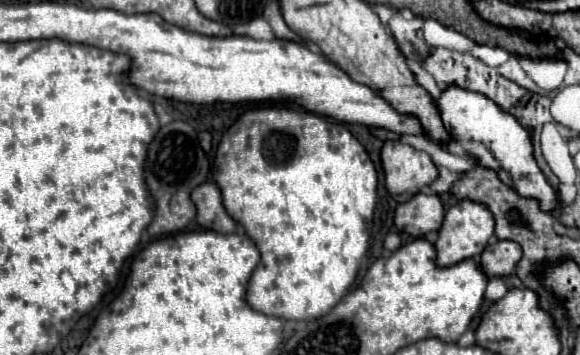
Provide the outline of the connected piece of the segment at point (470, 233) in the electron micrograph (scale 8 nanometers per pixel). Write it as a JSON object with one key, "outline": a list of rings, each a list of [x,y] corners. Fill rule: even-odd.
{"outline":[[[460,201],[454,207],[450,207],[446,211],[446,217],[442,221],[442,227],[438,229],[438,239],[434,243],[436,247],[436,265],[440,267],[450,267],[454,263],[460,263],[462,259],[472,259],[476,255],[476,259],[480,257],[482,249],[486,247],[488,239],[494,233],[494,219],[492,213],[478,203],[472,201]]]}

